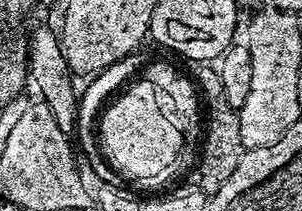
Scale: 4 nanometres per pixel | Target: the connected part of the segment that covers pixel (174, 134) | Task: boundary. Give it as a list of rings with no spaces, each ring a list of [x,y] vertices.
[[[146,77],[132,82],[103,107],[97,122],[97,140],[108,165],[124,180],[155,179],[175,163],[179,150],[185,146],[180,127],[159,108],[161,96]]]

